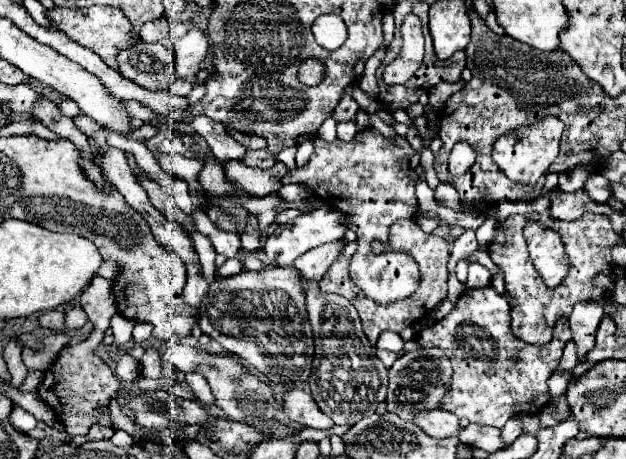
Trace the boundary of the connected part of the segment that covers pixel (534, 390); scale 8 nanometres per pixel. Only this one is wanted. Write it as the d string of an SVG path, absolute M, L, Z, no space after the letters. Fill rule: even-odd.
M486 286L482 290L466 290L446 318L434 322L432 328L426 328L426 330L418 332L418 340L420 340L422 346L440 346L440 348L444 348L446 356L452 360L454 380L452 380L452 388L450 388L448 396L444 398L442 408L448 410L448 412L452 412L452 414L456 414L456 416L464 416L470 422L502 428L512 416L516 416L520 412L534 414L534 412L542 410L544 396L548 396L548 384L546 384L546 380L550 378L550 372L558 368L564 344L568 340L572 340L572 332L570 332L568 320L562 318L554 326L552 340L548 344L544 344L544 346L528 344L528 342L512 336L510 308L508 308L506 296L498 294L494 290L494 286ZM508 358L518 360L512 366L512 370L506 370L506 360Z

